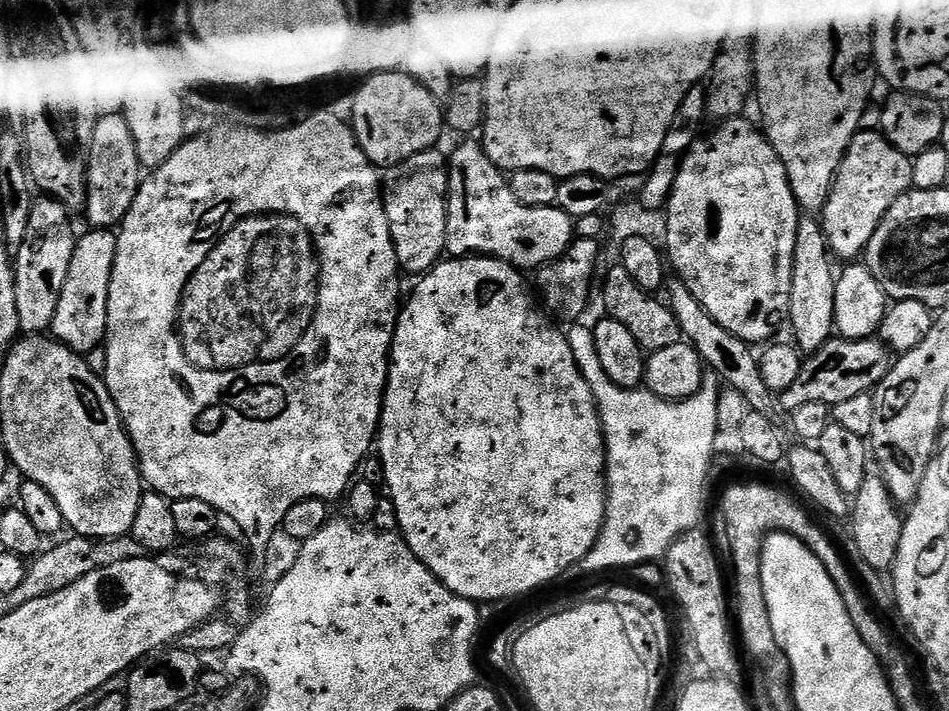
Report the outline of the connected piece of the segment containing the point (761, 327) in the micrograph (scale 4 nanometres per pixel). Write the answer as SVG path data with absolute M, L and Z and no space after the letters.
M743 118L725 120L719 125L717 132L701 135L695 144L683 155L679 161L677 178L673 184L672 193L669 195L666 211L668 221L666 222L666 236L663 243L666 248L666 260L669 265L676 267L675 275L688 287L693 298L701 304L718 325L724 327L732 335L736 335L749 346L763 345L771 341L776 332L776 327L786 320L788 303L790 302L790 286L792 285L792 259L794 258L794 238L802 219L802 209L796 202L796 195L792 193L792 187L786 174L786 166L782 166L782 158L770 146L767 136L759 127L752 125Z

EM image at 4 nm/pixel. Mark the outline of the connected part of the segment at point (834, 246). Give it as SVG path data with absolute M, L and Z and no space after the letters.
M879 131L857 132L836 172L832 193L822 209L824 236L833 257L841 256L844 262L852 262L863 253L890 206L894 206L894 202L913 187L912 163Z

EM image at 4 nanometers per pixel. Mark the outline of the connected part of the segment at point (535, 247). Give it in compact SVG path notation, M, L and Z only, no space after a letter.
M460 144L453 150L448 162L448 246L447 255L452 258L465 256L490 256L521 270L539 270L558 259L574 241L573 217L555 206L550 208L527 208L514 198L508 185L509 177L490 162L483 147L476 144Z

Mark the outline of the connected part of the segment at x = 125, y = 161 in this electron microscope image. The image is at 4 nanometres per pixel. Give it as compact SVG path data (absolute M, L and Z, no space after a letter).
M122 114L101 115L96 121L92 153L88 156L87 210L89 225L100 230L112 230L123 225L126 214L140 192L142 165L134 138L130 132L128 119Z

